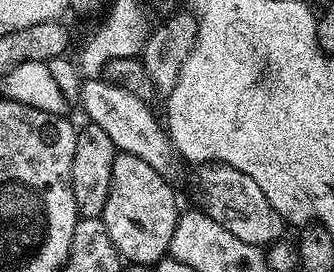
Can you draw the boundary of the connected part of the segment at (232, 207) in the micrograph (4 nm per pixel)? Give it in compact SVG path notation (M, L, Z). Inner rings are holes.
M205 164L198 170L201 171L197 174L197 186L205 201L203 209L211 216L211 220L223 224L227 232L239 236L239 240L247 244L268 248L282 241L284 234L281 233L287 230L287 223L279 216L279 212L275 212L275 208L271 208L271 200L263 196L259 184L255 184L251 176L224 164Z

